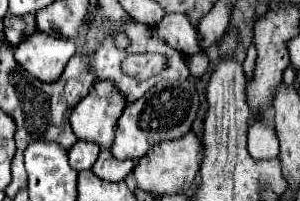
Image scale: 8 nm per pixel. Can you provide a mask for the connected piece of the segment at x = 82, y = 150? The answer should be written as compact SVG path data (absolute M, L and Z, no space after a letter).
M76 141L76 145L68 151L68 159L72 169L82 171L82 169L92 169L94 161L98 159L98 145L88 143L88 141Z

